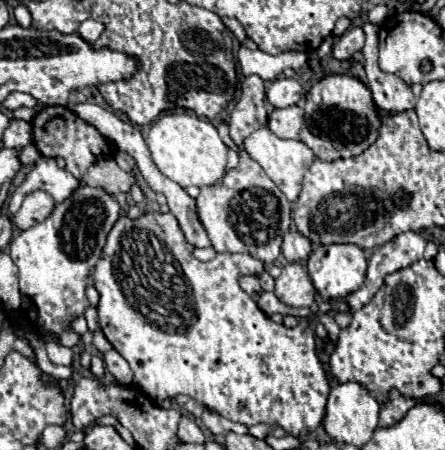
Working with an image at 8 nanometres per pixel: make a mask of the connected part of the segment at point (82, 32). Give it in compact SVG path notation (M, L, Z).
M88 19L88 21L84 21L84 23L78 27L78 35L80 35L80 37L84 37L84 41L94 43L94 41L100 37L102 29L104 29L104 27L102 27L98 21Z

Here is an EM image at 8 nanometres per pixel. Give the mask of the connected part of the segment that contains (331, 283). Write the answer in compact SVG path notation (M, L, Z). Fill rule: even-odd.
M334 243L334 245L320 245L316 251L312 251L308 259L308 273L316 287L316 291L322 295L322 299L342 299L348 293L356 291L366 277L366 257L364 251L358 245L352 243Z

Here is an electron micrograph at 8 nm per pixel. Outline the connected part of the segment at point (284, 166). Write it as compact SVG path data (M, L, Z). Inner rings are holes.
M260 127L254 133L250 133L244 139L244 149L246 153L262 165L262 169L266 171L266 175L280 187L280 191L288 197L288 201L296 201L300 189L302 189L302 179L304 179L304 171L310 167L310 163L314 161L314 153L308 145L304 145L302 141L288 141L288 139L278 139L268 127Z

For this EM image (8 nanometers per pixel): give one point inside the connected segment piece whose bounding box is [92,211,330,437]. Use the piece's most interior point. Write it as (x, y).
(184, 326)

